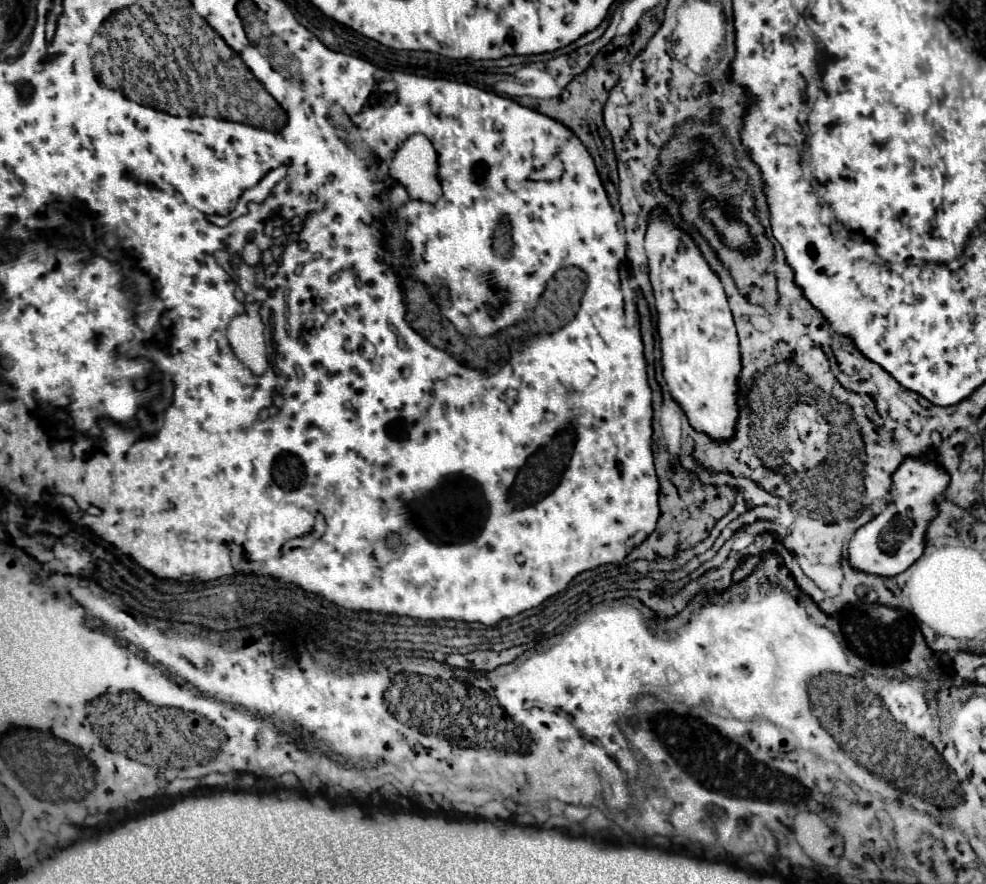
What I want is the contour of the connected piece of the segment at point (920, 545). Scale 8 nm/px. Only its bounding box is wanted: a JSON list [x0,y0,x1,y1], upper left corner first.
[847,452,949,576]

